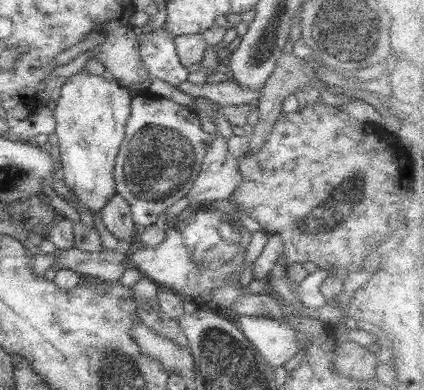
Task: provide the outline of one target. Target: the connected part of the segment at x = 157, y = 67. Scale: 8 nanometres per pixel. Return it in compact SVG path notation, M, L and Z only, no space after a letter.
M161 28L155 31L142 30L137 45L139 60L149 75L173 85L185 81L188 71L175 53L173 36L165 36Z

